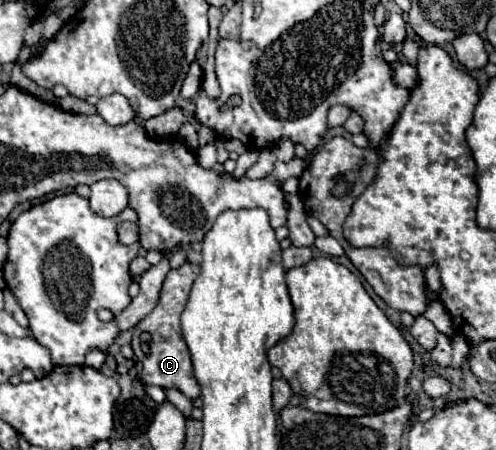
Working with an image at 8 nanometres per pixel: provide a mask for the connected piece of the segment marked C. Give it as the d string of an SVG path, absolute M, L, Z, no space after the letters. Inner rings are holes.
M185 261L179 269L171 269L161 285L161 293L159 293L159 301L157 301L155 309L151 311L151 315L147 315L141 323L135 325L133 341L131 341L135 355L143 363L141 383L157 385L161 389L179 389L189 399L197 399L201 395L201 391L199 391L199 383L193 375L193 365L191 365L191 355L189 355L187 343L181 335L181 313L185 309L185 301L189 297L191 285L197 275L199 275L199 265L193 265L189 261ZM141 333L151 335L149 353L143 353L143 349L141 349Z

